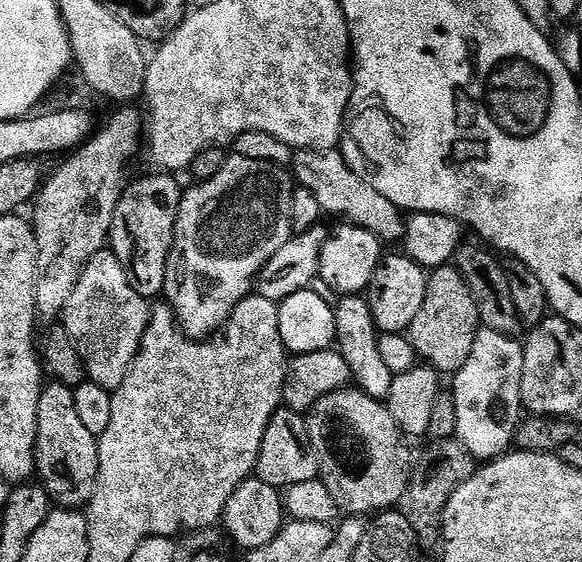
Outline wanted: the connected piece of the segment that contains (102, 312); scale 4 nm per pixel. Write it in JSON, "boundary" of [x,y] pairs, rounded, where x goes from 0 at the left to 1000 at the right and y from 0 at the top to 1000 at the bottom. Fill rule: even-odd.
{"boundary":[[[192,448],[168,452],[153,466],[103,560],[105,578],[124,598],[137,641],[144,641],[153,678],[191,698],[203,692],[210,669],[237,632],[259,550],[259,539],[220,505],[220,491],[213,491],[213,477],[206,477]]]}

